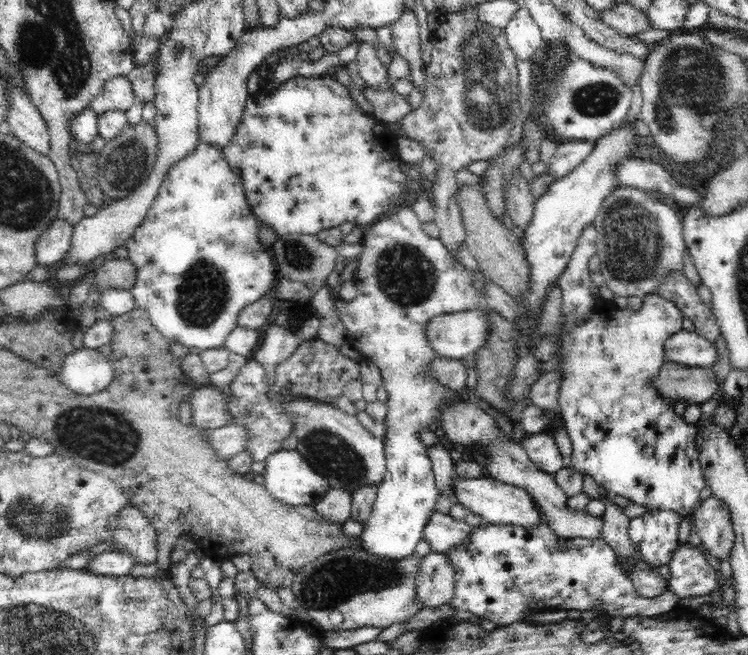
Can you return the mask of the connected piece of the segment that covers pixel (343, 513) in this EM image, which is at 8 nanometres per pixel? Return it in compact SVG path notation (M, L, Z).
M331 488L314 507L320 518L343 525L351 519L352 499L352 493L348 493L348 489Z

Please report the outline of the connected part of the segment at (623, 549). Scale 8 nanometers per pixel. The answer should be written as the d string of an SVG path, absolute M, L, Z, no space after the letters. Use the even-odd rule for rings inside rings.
M607 499L603 513L603 528L600 537L614 549L619 558L640 558L640 551L632 543L628 535L628 526L631 518L623 511L623 508Z

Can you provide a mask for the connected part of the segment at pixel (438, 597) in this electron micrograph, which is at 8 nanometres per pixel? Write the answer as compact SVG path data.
M431 551L426 556L420 558L420 566L416 572L416 592L421 606L434 610L442 604L448 604L453 599L454 567L452 561L444 553Z

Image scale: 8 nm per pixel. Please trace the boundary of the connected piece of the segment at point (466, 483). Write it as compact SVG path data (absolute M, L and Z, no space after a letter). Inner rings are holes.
M454 474L452 496L453 502L468 508L477 516L482 516L482 519L490 524L512 523L514 526L532 526L533 523L543 523L542 512L534 503L534 499L520 486L496 482L485 476L466 479L463 475Z

